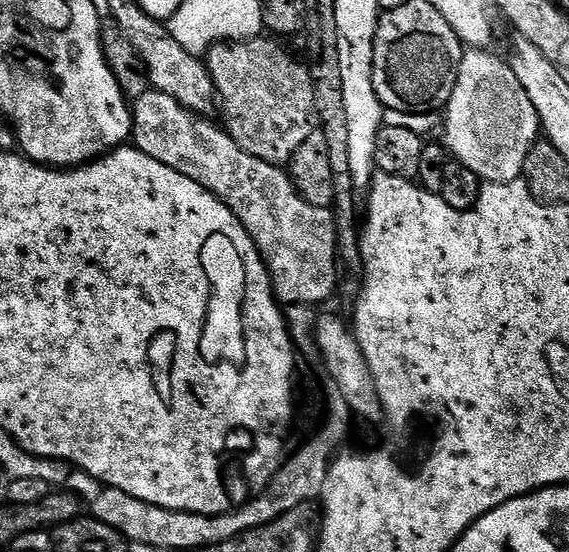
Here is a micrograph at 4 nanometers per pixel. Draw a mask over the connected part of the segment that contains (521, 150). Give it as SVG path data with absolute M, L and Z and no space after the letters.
M469 48L462 53L455 88L451 92L449 105L443 110L443 142L448 153L469 168L482 183L510 182L524 175L527 152L531 152L542 133L541 121L535 112L535 104L531 104L527 92L523 92L523 84L519 84L519 76L515 76L512 65L489 53L491 52L485 48Z

